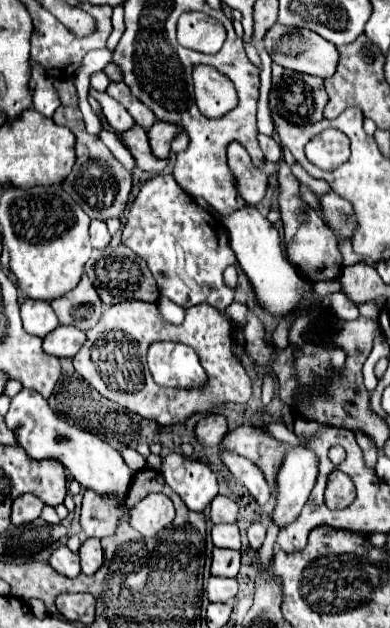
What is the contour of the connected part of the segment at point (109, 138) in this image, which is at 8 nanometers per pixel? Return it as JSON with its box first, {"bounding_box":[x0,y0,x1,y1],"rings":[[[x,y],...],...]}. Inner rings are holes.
{"bounding_box":[99,121,135,171],"rings":[[[101,121],[101,131],[99,131],[99,139],[113,151],[113,155],[119,159],[119,161],[123,161],[125,163],[125,167],[131,171],[133,167],[135,167],[135,163],[131,161],[131,155],[125,151],[125,147],[123,147],[123,143],[117,139],[117,135],[115,135],[115,131],[111,131],[111,129],[107,129],[105,125],[103,125],[103,121]]]}

